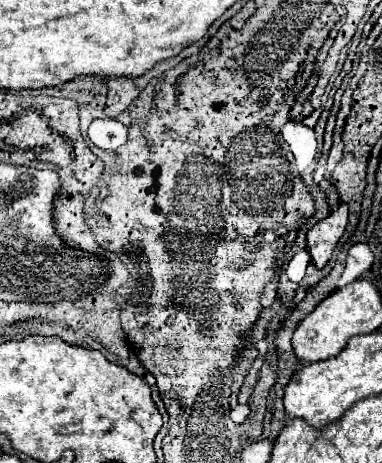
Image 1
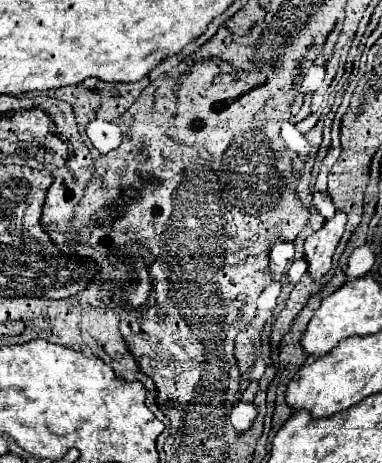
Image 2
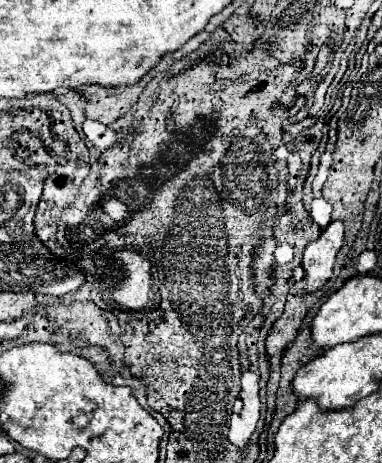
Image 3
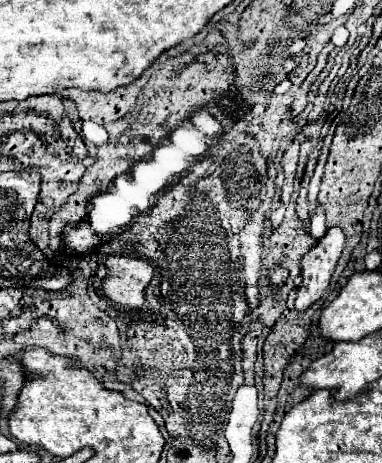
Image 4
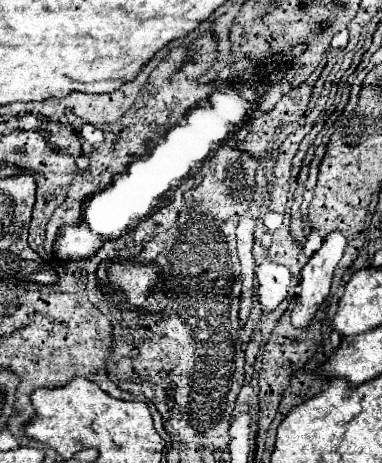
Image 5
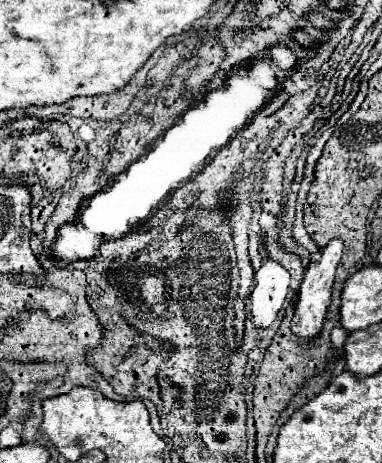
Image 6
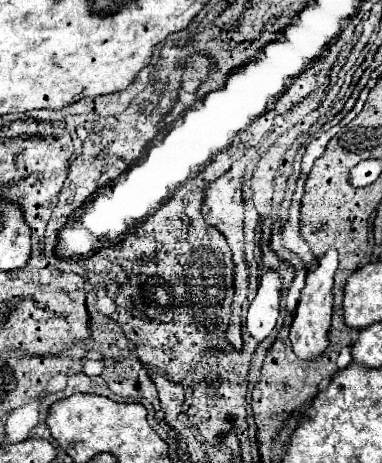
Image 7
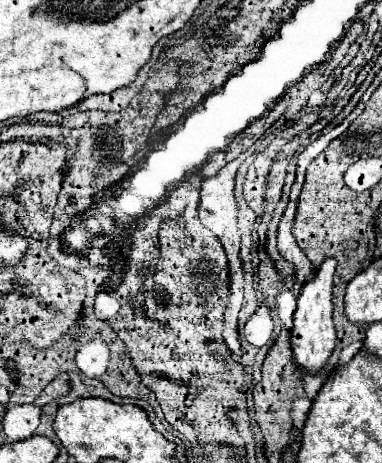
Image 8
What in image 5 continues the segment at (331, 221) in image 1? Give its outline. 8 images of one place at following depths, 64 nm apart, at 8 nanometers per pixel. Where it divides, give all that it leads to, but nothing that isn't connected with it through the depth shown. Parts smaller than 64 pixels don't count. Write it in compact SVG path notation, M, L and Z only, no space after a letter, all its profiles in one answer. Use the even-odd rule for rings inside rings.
M342 232L328 234L322 248L302 268L300 294L296 298L296 308L292 310L294 328L302 328L302 330L308 328L320 304L324 304L324 300L328 298L334 268L342 258L344 246L346 246L346 238L342 236Z

